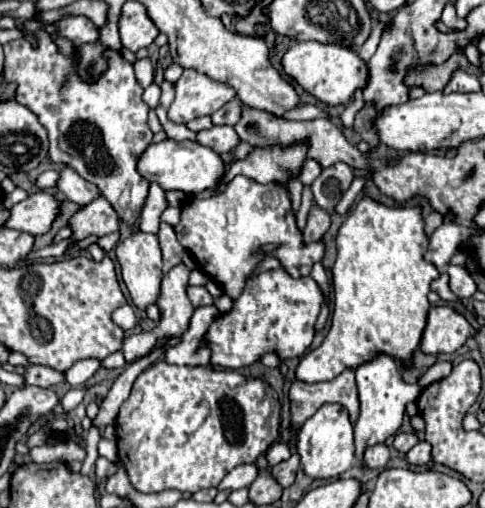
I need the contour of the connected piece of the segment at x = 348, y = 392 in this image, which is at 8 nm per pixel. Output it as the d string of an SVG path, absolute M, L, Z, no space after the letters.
M351 369L343 371L339 377L327 383L305 383L295 380L289 391L291 399L291 419L299 429L323 403L339 403L343 405L351 421L359 416L359 398L355 382L355 372Z

